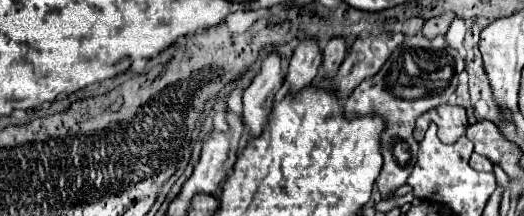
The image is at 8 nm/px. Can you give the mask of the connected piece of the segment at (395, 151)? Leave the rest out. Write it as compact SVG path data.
M421 34L405 38L405 42L389 56L383 68L361 82L345 104L345 116L361 118L365 114L377 114L385 120L385 130L379 138L379 150L383 156L383 170L377 176L377 188L383 200L391 200L399 186L403 186L415 168L419 144L413 140L415 120L449 100L457 88L457 74L465 68L463 58L451 50L443 38L427 40Z

